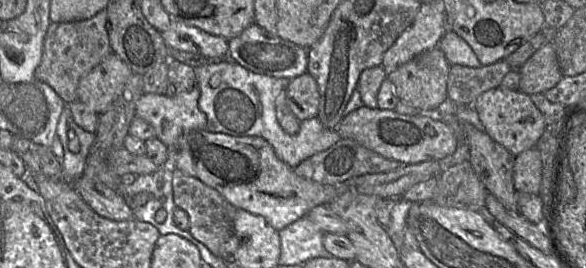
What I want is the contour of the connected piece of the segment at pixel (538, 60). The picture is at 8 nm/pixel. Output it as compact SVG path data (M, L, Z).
M551 41L542 45L519 69L519 91L532 95L544 93L563 77Z

